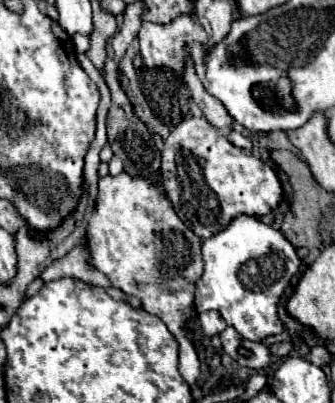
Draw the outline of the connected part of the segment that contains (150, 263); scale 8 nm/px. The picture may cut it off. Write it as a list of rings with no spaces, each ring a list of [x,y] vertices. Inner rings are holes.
[[[121,173],[117,177],[107,175],[105,179],[99,179],[99,197],[97,197],[93,217],[89,221],[87,245],[93,255],[93,265],[111,279],[113,287],[119,287],[127,295],[139,297],[143,303],[143,309],[147,313],[157,315],[169,327],[169,331],[175,335],[179,343],[179,373],[189,385],[195,385],[197,379],[201,377],[201,369],[199,369],[197,353],[183,329],[183,323],[191,317],[195,281],[203,273],[201,241],[177,217],[165,191],[161,187],[151,185],[145,177],[131,177],[127,173]]]

